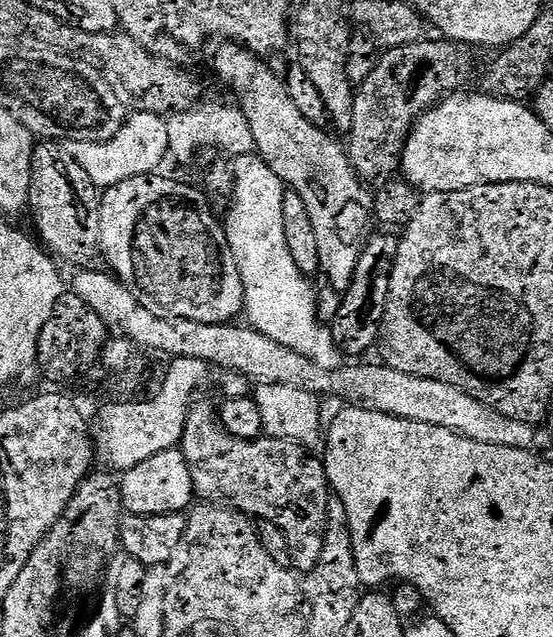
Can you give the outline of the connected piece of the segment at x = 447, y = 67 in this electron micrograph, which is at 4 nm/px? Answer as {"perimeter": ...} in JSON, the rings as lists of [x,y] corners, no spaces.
{"perimeter":[[[423,39],[412,45],[387,48],[368,79],[355,90],[354,119],[346,139],[347,155],[359,179],[371,188],[384,186],[397,174],[415,119],[447,95],[461,90],[472,71],[470,53],[463,46],[446,39],[435,40]]]}

